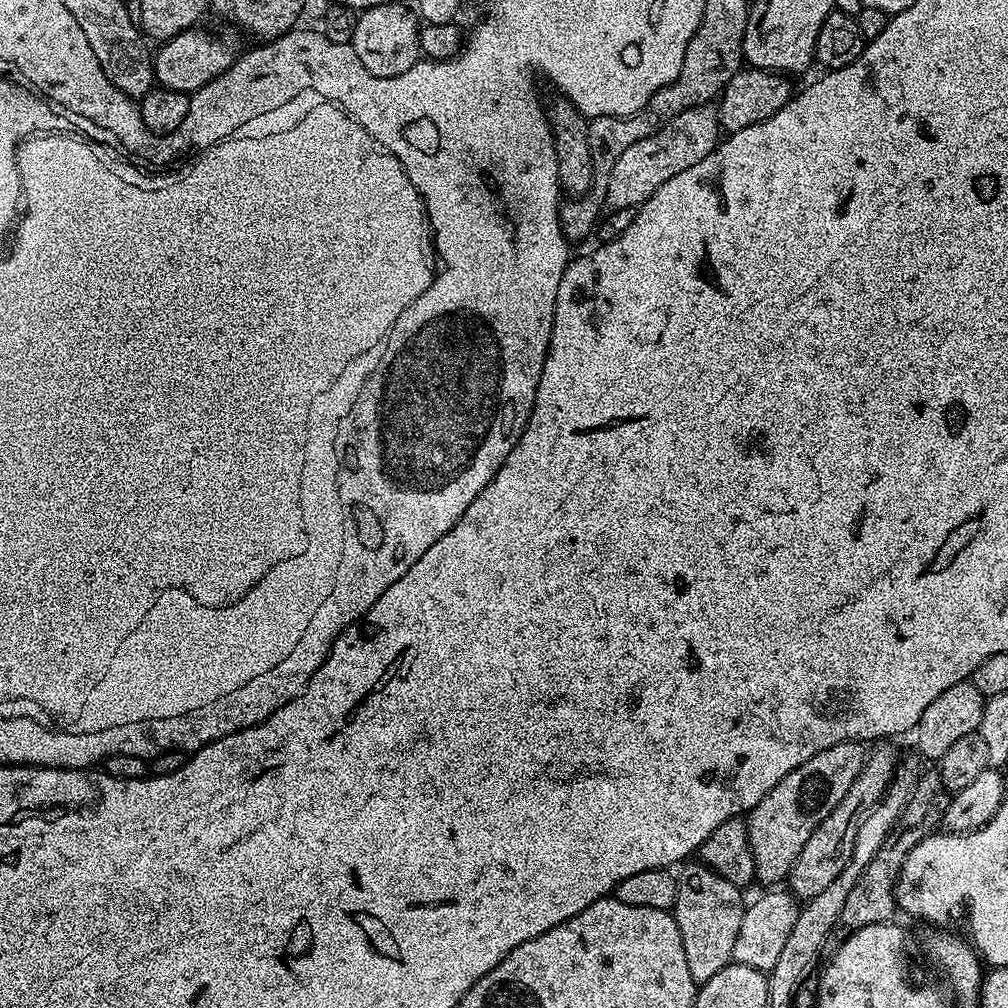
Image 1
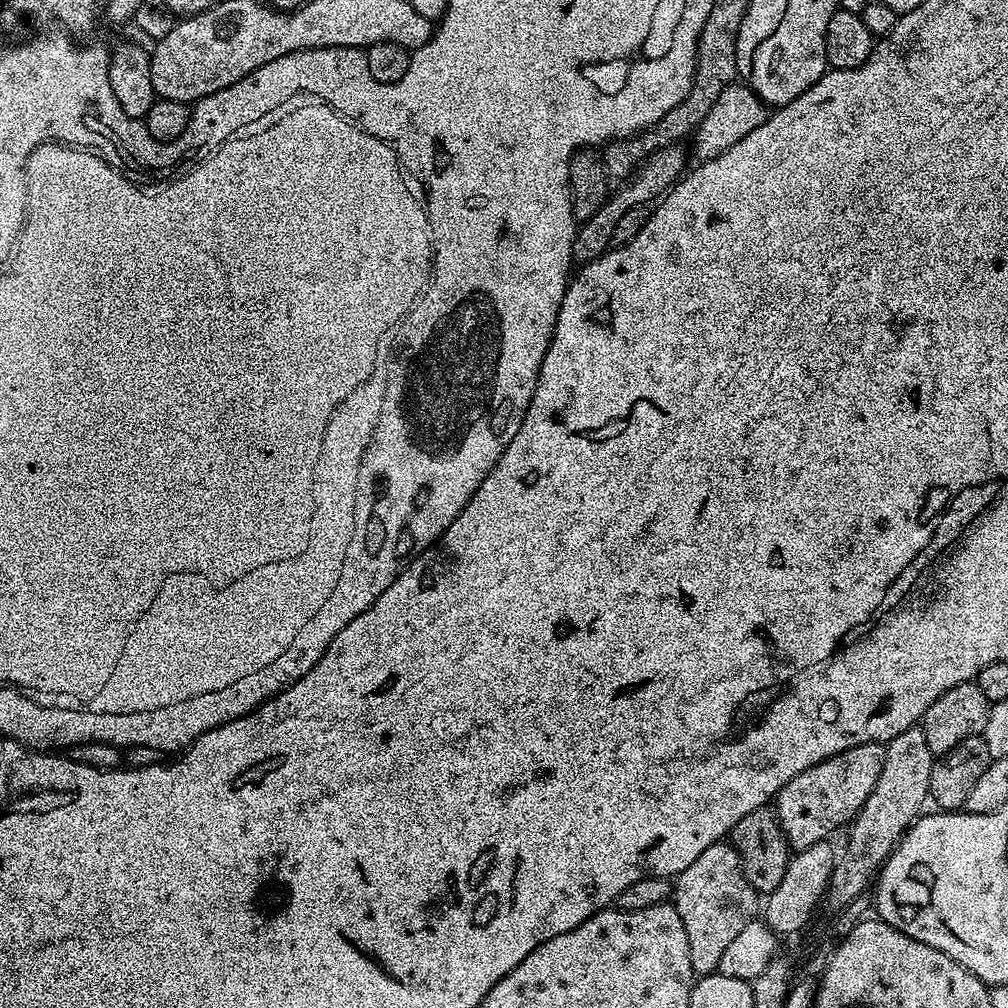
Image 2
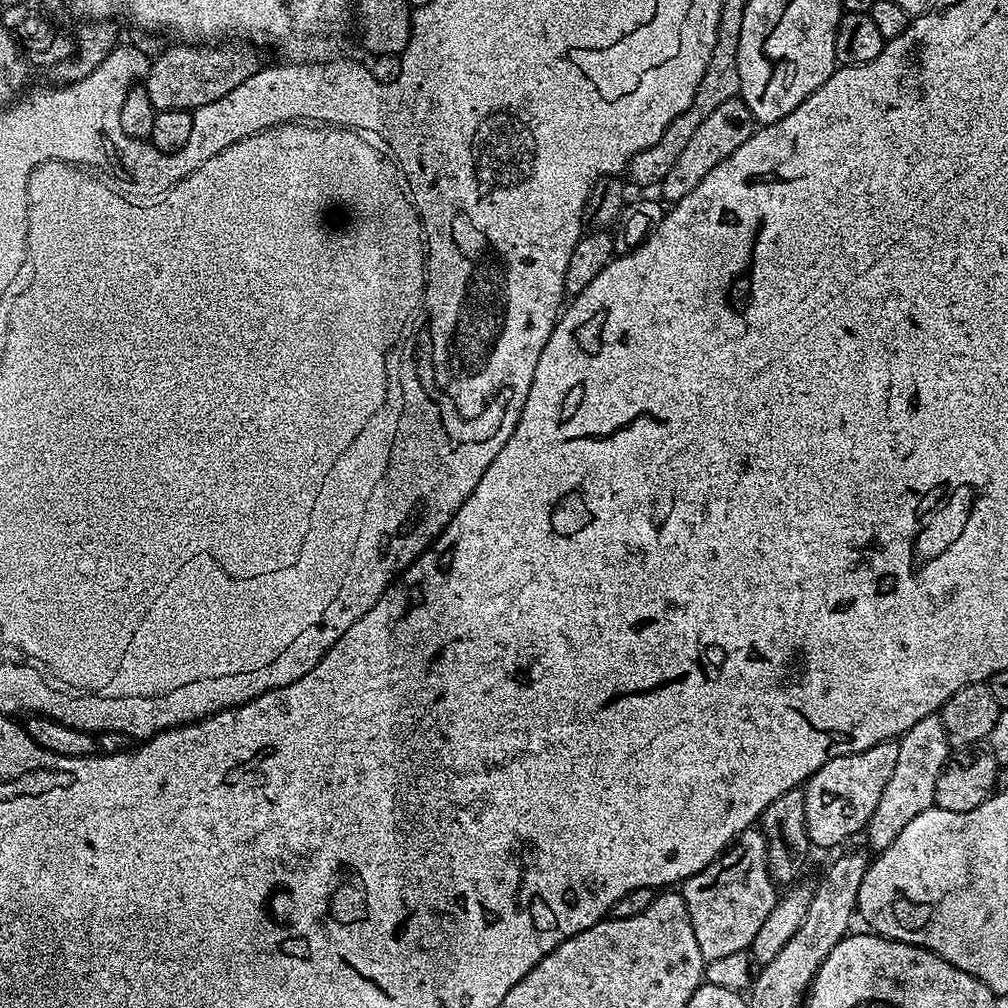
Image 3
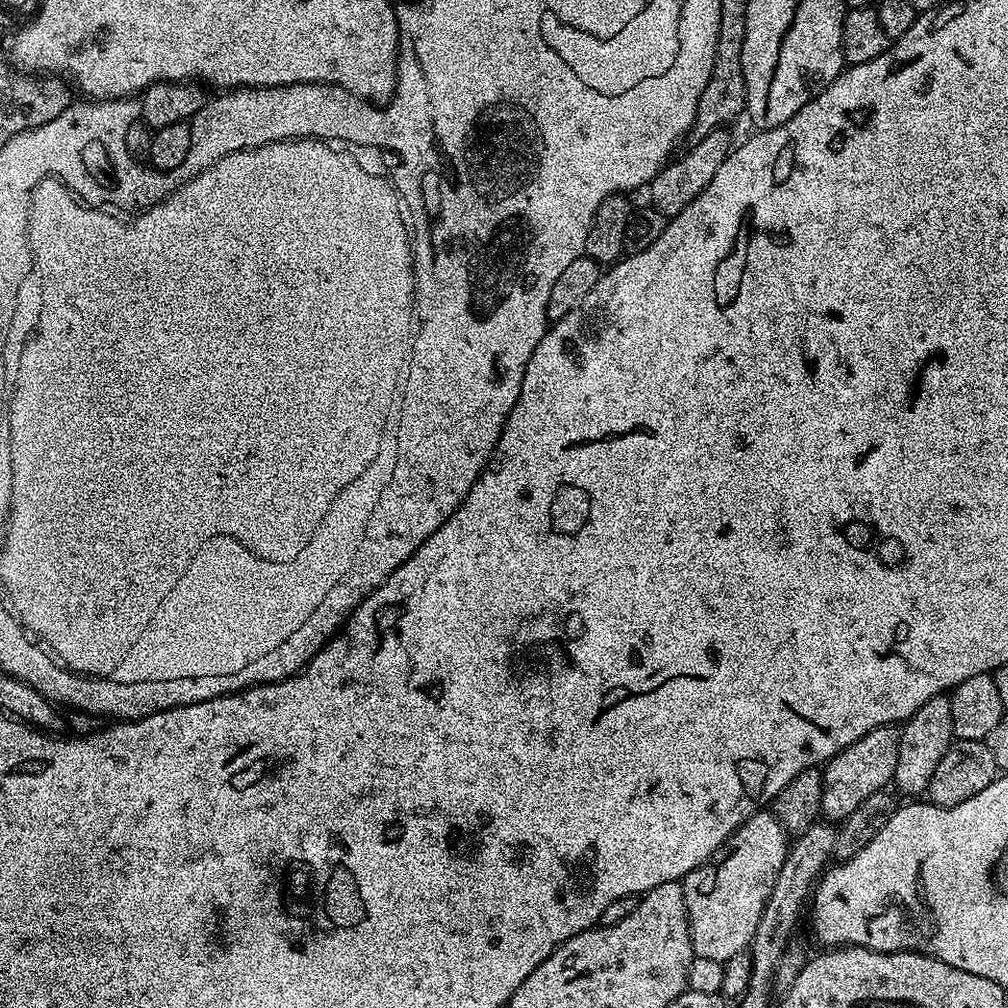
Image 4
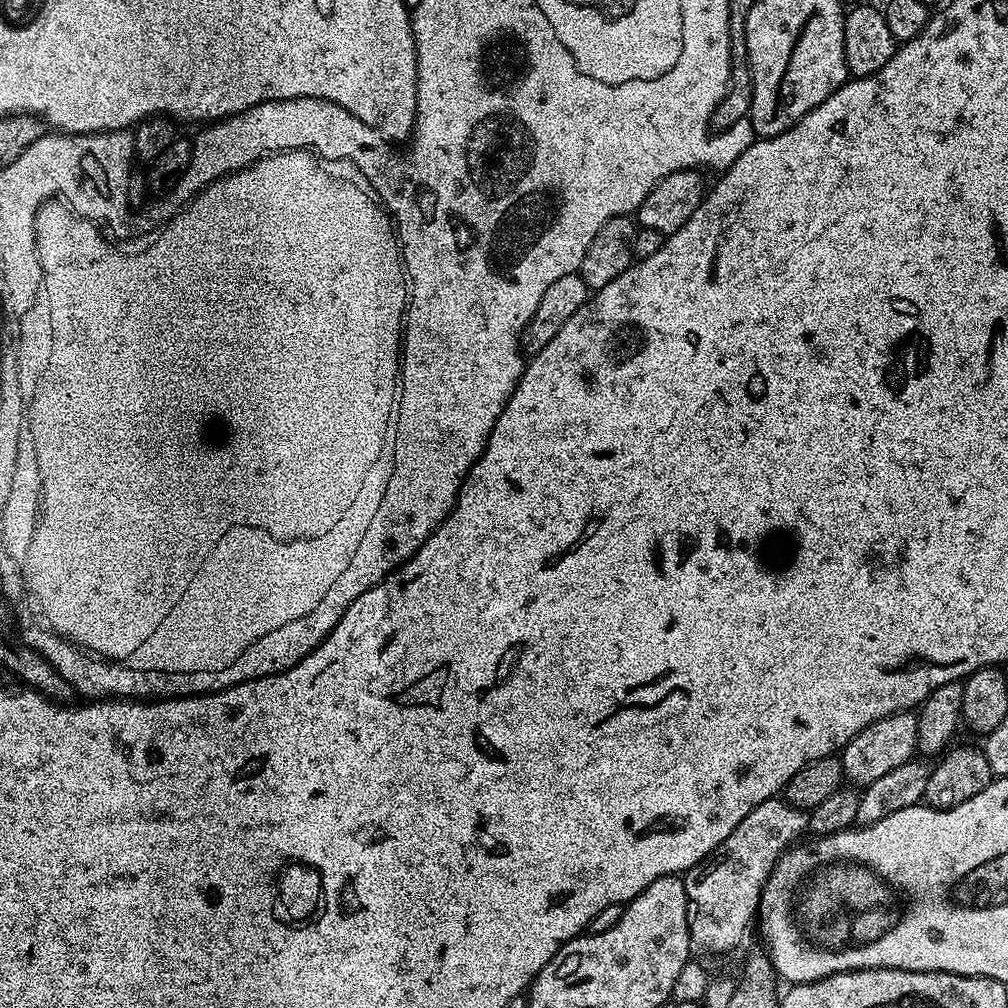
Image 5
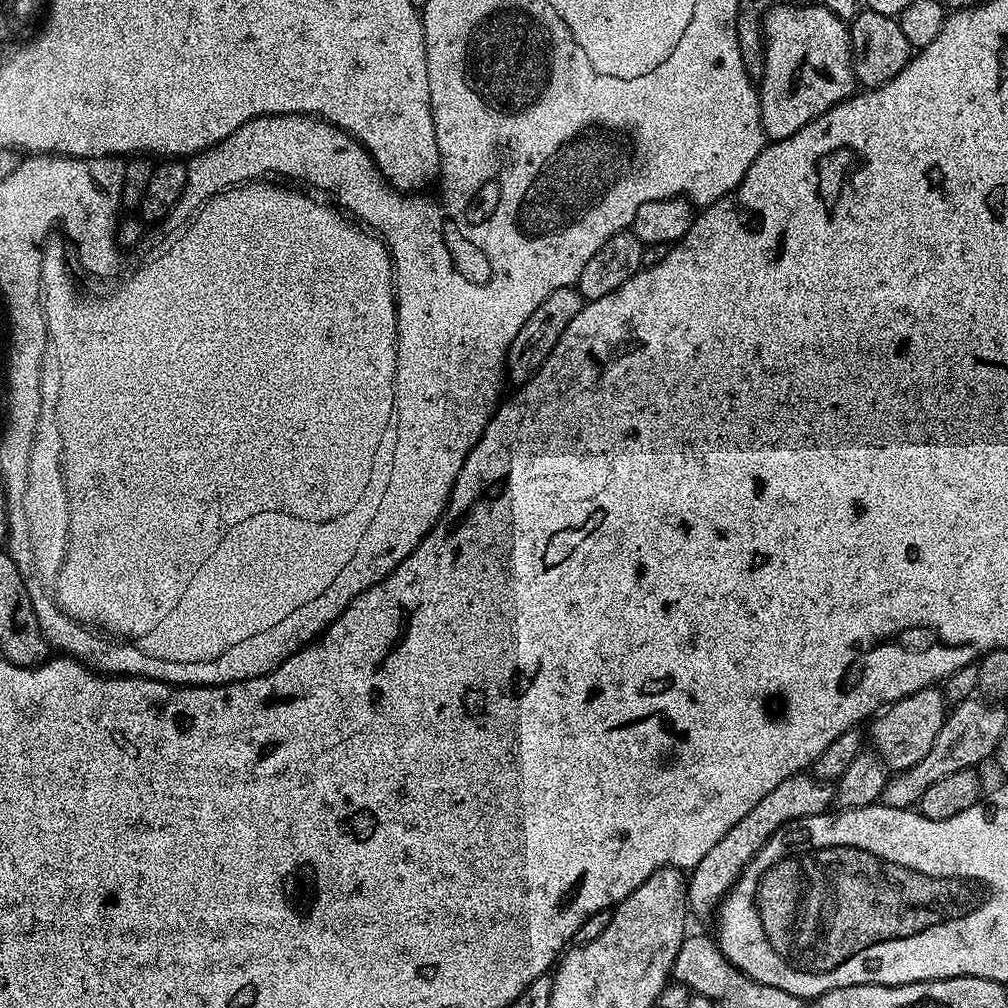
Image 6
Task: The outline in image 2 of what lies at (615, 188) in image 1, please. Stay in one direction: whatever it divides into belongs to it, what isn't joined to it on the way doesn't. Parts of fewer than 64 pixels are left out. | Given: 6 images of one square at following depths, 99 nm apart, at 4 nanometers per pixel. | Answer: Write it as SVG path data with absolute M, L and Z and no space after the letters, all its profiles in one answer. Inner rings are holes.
M673 142L659 148L656 152L641 160L638 167L631 173L632 176L628 180L625 188L620 188L611 193L604 205L589 218L583 221L577 227L576 237L572 243L572 259L577 265L583 266L589 264L592 260L596 260L603 252L608 251L612 247L612 235L614 234L614 226L618 222L618 218L622 218L622 214L626 214L626 210L631 208L639 208L641 206L651 205L653 202L659 201L664 193L685 175L684 168L684 152L680 149L679 143Z

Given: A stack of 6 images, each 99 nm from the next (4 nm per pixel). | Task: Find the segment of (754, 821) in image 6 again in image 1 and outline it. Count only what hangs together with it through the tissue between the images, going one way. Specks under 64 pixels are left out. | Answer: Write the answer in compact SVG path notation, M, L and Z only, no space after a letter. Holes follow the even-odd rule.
M692 863L687 865L684 877L679 877L674 915L682 934L682 950L686 950L686 966L690 966L697 985L702 985L714 978L718 970L733 963L734 941L738 939L738 926L742 926L746 900L740 897L743 896L741 889L726 878L699 863Z

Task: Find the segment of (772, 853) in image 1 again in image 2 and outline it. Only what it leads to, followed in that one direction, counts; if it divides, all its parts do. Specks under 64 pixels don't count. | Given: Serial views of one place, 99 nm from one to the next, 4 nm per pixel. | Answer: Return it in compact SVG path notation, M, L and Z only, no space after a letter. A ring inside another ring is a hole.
M882 744L854 746L810 766L810 770L802 770L798 778L782 786L774 801L774 811L776 821L788 837L789 849L809 848L828 840L835 828L851 825L878 783L878 774L882 774L884 749Z

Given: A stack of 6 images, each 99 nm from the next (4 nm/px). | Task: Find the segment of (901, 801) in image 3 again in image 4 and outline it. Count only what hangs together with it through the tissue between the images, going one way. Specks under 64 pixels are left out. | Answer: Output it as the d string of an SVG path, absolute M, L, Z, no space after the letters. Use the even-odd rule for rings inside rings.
M947 695L935 696L926 702L908 720L903 721L899 729L900 745L898 746L898 766L894 777L895 787L900 787L908 798L916 798L927 793L930 778L934 778L934 770L938 770L938 762L942 762L942 754L950 750L954 742L954 718L952 717L952 701Z

